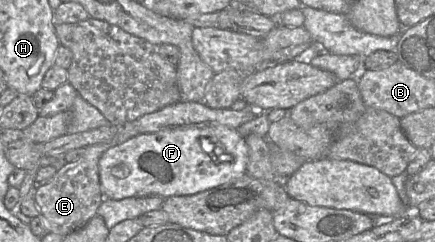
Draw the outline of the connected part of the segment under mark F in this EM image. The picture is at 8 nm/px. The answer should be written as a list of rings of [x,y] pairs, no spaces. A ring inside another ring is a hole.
[[[223,125],[177,127],[140,134],[109,148],[99,160],[99,177],[104,198],[160,196],[165,199],[223,185],[246,174],[248,162],[246,138],[237,129]],[[205,128],[213,129],[214,144],[205,141]],[[219,144],[224,151],[217,150]]]

